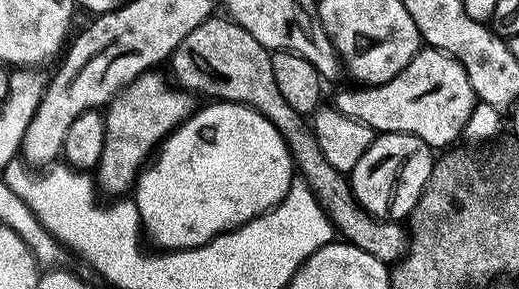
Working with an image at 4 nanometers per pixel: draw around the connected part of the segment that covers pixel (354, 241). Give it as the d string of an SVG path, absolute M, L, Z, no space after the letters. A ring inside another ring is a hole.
M211 17L186 37L171 57L170 66L173 82L183 92L192 95L200 93L225 104L248 106L267 118L287 141L297 172L316 195L322 209L329 214L335 230L341 236L343 234L349 244L359 247L373 258L387 265L397 264L409 246L405 226L399 222L379 221L360 208L350 189L349 178L328 163L313 130L304 129L305 118L285 102L273 74L272 57L270 50L249 35L246 28L228 17Z

